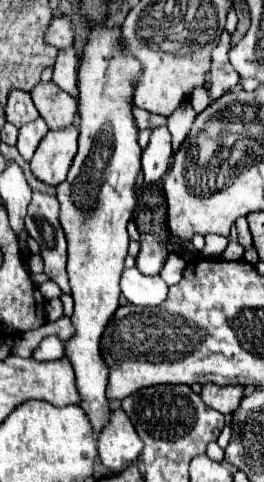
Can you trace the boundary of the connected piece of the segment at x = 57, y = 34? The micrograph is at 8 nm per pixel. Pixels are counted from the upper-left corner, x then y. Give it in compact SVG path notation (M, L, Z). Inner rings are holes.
M53 18L47 32L45 32L45 40L47 44L55 46L57 50L69 48L73 42L73 28L71 22L65 18Z

